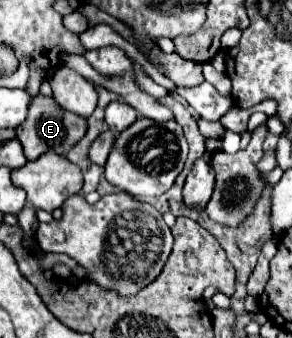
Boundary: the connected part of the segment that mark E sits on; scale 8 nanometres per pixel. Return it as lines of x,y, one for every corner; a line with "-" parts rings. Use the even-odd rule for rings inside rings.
36,95
30,101
26,119
16,127
16,137
22,143
24,155
28,157
28,161
34,161
48,151
54,151
58,155
66,155
86,135
86,129
88,129
88,123
84,117
74,115
74,113
58,107
58,103
54,103
52,97

